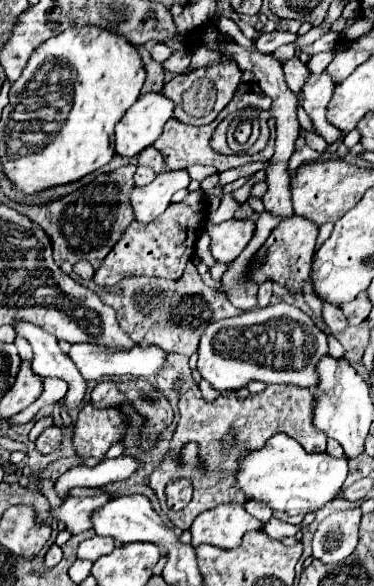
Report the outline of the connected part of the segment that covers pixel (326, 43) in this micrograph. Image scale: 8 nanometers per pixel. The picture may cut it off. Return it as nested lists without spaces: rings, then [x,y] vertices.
[[[329,32],[329,34],[325,34],[323,38],[319,38],[317,42],[313,42],[311,46],[299,48],[299,52],[305,52],[305,54],[313,56],[313,54],[317,54],[317,52],[323,52],[323,50],[331,50],[331,48],[337,44],[337,40],[339,40],[339,36],[337,36],[335,32]]]

